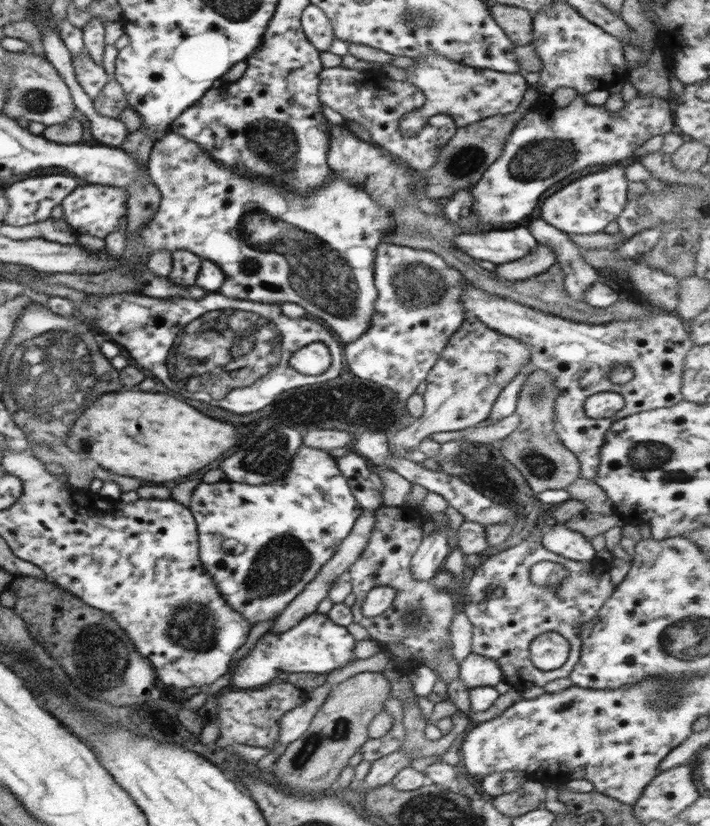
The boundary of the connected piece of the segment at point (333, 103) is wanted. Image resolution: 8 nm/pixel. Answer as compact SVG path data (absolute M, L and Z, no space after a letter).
M342 65L323 68L319 75L319 99L321 104L340 112L347 123L355 122L367 130L377 146L381 146L400 158L417 172L428 171L436 165L441 148L454 136L457 124L446 113L436 113L432 124L416 136L403 136L399 129L402 115L422 108L425 94L415 85L406 81L390 79L382 70L356 70Z

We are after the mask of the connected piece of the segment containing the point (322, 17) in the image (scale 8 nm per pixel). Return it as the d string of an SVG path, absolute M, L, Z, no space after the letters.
M309 4L302 13L301 25L306 38L320 51L330 48L335 39L330 19L314 4Z

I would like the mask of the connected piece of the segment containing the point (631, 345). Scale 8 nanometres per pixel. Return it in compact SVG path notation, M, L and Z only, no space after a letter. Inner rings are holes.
M463 278L463 281L465 282L465 290L464 295L460 297L460 302L462 302L467 314L479 318L492 330L527 344L530 362L535 365L535 368L547 372L553 378L555 388L561 392L556 397L554 405L554 428L566 450L578 457L581 464L580 477L593 480L596 476L600 464L599 454L602 444L604 444L604 435L614 421L647 410L668 408L683 400L681 390L685 358L694 344L689 337L687 323L674 312L653 310L649 312L649 316L645 316L642 320L615 320L608 324L577 323L568 320L566 316L554 316L514 301L505 300L502 297L490 295L490 293L484 293L484 290L476 288L469 280ZM620 365L630 367L634 371L635 378L630 382L616 385L611 382L610 375L611 370ZM610 391L623 396L626 406L619 410L616 416L604 420L586 416L584 401L593 394Z

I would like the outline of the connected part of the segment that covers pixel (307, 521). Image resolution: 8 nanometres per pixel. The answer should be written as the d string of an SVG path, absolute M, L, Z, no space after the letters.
M302 446L298 449L297 455L292 459L288 472L282 480L258 485L244 484L230 480L216 482L216 484L204 484L202 482L202 484L198 484L198 488L194 488L189 509L195 518L197 531L199 532L200 554L198 554L198 558L202 562L201 566L203 570L214 578L214 582L218 584L218 592L224 596L223 599L252 626L258 622L264 622L264 620L277 617L286 608L286 605L290 604L290 601L294 600L294 597L298 596L306 588L306 585L316 578L322 566L332 558L337 546L348 536L356 519L362 514L362 508L358 505L349 482L342 472L339 471L337 459L332 457L328 451Z

